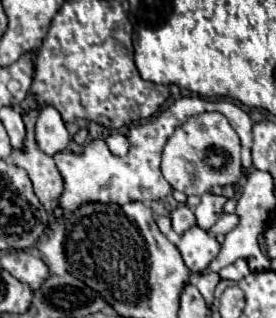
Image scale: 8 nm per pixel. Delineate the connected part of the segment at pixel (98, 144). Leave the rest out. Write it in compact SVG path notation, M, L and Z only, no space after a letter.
M182 97L176 99L168 109L160 111L158 117L152 117L148 121L142 121L140 125L132 125L126 133L128 141L130 141L130 151L124 157L116 157L110 153L106 141L96 139L92 141L84 153L76 155L76 153L56 153L54 161L58 171L64 177L64 193L60 197L60 207L56 209L56 217L60 219L64 211L74 211L78 205L86 203L86 201L102 201L102 203L126 203L126 201L154 201L154 199L164 199L172 187L170 183L162 177L160 173L160 155L162 155L162 147L168 141L168 137L172 135L172 131L188 117L200 115L204 111L218 111L222 115L228 117L230 125L236 129L240 141L242 141L242 167L250 169L252 167L252 155L250 155L250 147L252 147L252 119L234 103L228 101L206 101L202 97Z

